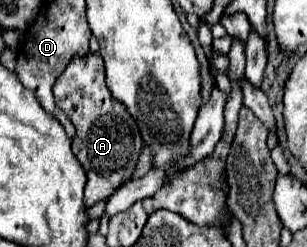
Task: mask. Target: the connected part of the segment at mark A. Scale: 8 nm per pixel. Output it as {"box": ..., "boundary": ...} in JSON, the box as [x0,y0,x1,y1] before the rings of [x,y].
{"box":[53,53,143,207],"boundary":[[[89,53],[85,57],[75,57],[67,65],[65,73],[55,81],[53,95],[55,103],[67,113],[77,129],[73,137],[73,153],[89,177],[85,187],[85,205],[91,207],[133,177],[133,169],[143,147],[139,127],[125,105],[107,89],[101,55]]]}

